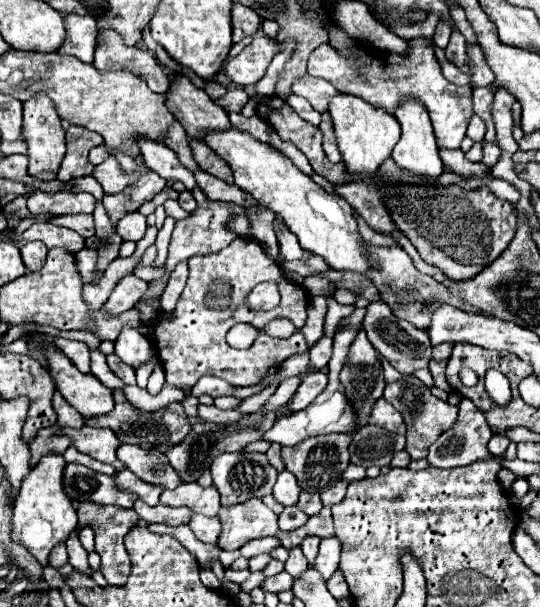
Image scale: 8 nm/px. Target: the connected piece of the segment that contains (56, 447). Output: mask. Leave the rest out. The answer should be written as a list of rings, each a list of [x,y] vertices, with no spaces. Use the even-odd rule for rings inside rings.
[[[58,426],[42,428],[42,430],[36,434],[34,440],[28,444],[28,448],[30,448],[30,452],[32,452],[32,458],[30,458],[30,466],[32,466],[32,468],[40,462],[42,456],[46,456],[46,454],[64,454],[66,448],[70,446],[68,438],[56,436],[56,430],[58,430]]]

